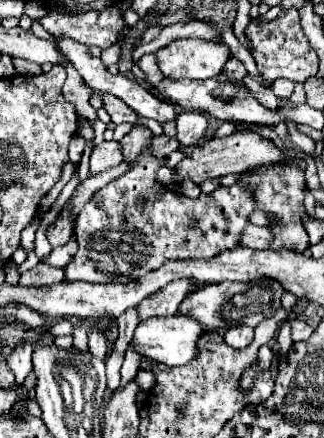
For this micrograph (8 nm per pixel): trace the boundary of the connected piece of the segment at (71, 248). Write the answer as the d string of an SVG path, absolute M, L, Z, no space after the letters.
M70 238L70 242L66 246L60 246L60 248L54 248L52 254L44 260L46 264L50 266L56 266L56 268L66 268L70 264L70 258L74 258L74 254L78 252L78 244L76 244L76 238Z

